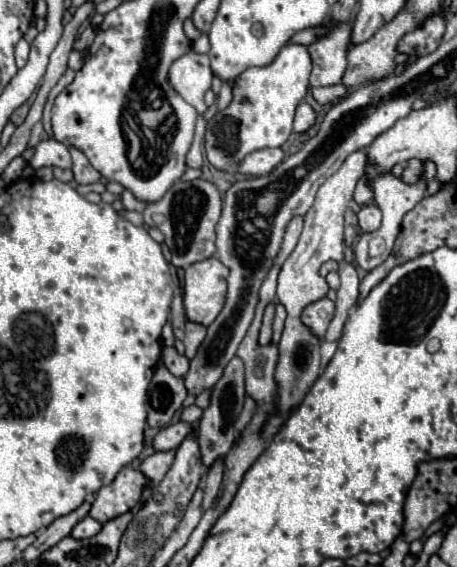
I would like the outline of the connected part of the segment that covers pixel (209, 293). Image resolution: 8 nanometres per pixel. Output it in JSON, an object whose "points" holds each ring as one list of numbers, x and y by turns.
{"points":[[205,259,185,269,183,305,187,321,209,327,223,309,229,269,217,259]]}

